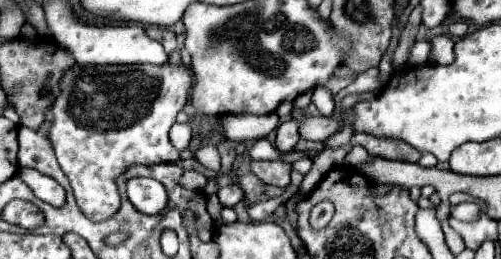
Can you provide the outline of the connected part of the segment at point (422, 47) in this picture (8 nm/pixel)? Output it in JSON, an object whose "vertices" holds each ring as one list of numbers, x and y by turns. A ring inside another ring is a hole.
{"vertices":[[417,41,417,43,411,47,409,63,413,63,413,65,427,63,427,61,429,61,429,53,431,53,431,45,429,45,429,41]]}

